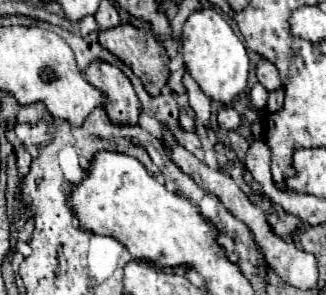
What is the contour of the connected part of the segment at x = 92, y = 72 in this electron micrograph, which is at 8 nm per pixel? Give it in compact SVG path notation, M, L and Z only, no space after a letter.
M93 62L85 72L85 80L105 96L105 112L113 124L137 124L141 114L139 98L129 78L115 66Z

